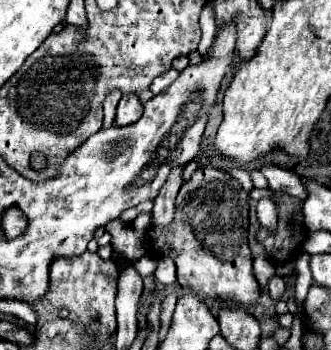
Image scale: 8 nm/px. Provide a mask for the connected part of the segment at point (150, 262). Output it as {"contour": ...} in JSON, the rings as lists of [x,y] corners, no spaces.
{"contour":[[[144,255],[134,264],[134,267],[142,277],[153,275],[157,268],[157,260]]]}

